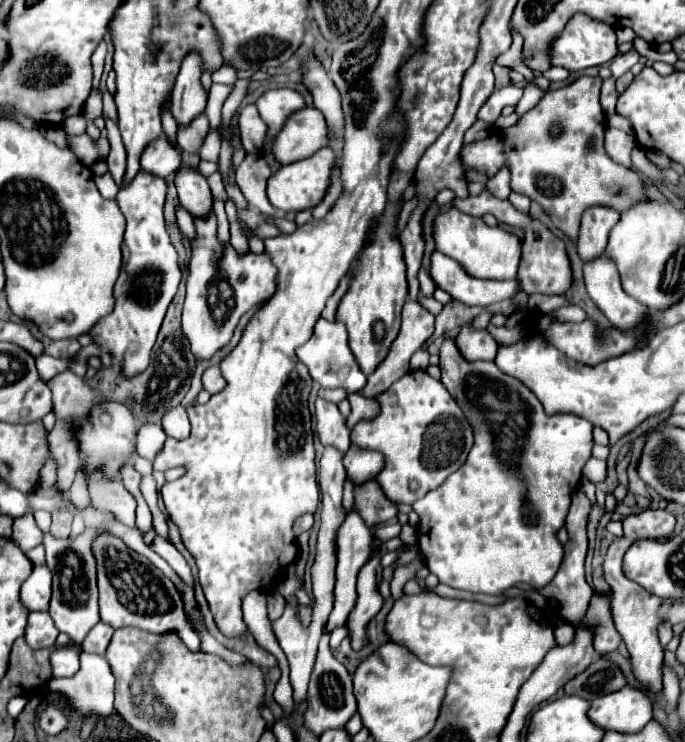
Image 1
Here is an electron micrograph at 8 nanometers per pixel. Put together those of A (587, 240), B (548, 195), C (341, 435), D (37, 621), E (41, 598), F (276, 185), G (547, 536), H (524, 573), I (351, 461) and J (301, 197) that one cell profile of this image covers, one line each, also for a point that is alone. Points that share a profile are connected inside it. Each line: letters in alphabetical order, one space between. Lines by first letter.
A
B
C
D
E
F J
G H
I

